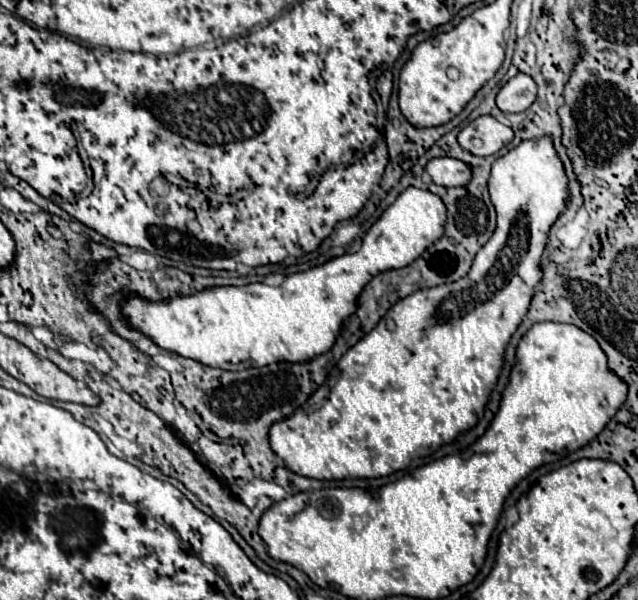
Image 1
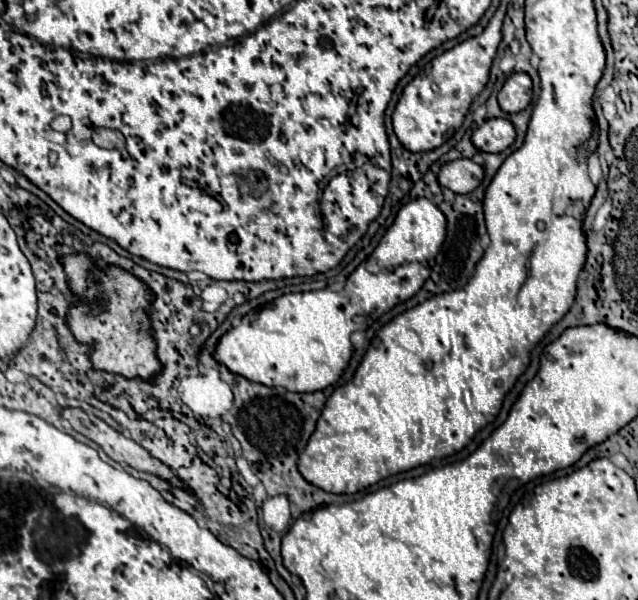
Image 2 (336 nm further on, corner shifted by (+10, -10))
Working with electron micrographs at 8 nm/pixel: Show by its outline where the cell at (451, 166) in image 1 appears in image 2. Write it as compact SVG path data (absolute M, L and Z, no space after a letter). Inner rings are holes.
M468 158L446 162L438 172L438 184L454 194L472 192L484 178L484 170Z

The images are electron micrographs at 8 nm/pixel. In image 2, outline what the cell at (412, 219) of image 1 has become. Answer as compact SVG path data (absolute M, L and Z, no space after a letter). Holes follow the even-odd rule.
M416 198L408 202L398 210L394 224L390 226L388 234L384 234L373 253L350 274L348 280L350 286L354 286L354 292L348 294L348 298L344 298L344 292L332 292L332 290L284 294L276 298L270 306L250 310L248 314L242 316L238 328L230 328L228 332L224 332L214 348L214 360L220 366L226 366L230 372L264 386L282 386L290 392L324 390L326 386L334 384L340 378L342 370L346 368L352 356L350 334L368 328L378 316L382 316L396 304L412 298L422 288L422 284L430 276L428 260L438 254L444 236L446 236L446 218L434 202L430 202L428 198ZM396 268L402 268L402 274L392 274Z

